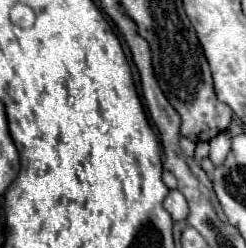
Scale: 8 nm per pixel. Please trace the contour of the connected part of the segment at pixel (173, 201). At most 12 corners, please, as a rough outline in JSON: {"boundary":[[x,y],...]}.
{"boundary":[[177,189],[165,197],[163,207],[175,221],[189,215],[189,205]]}

